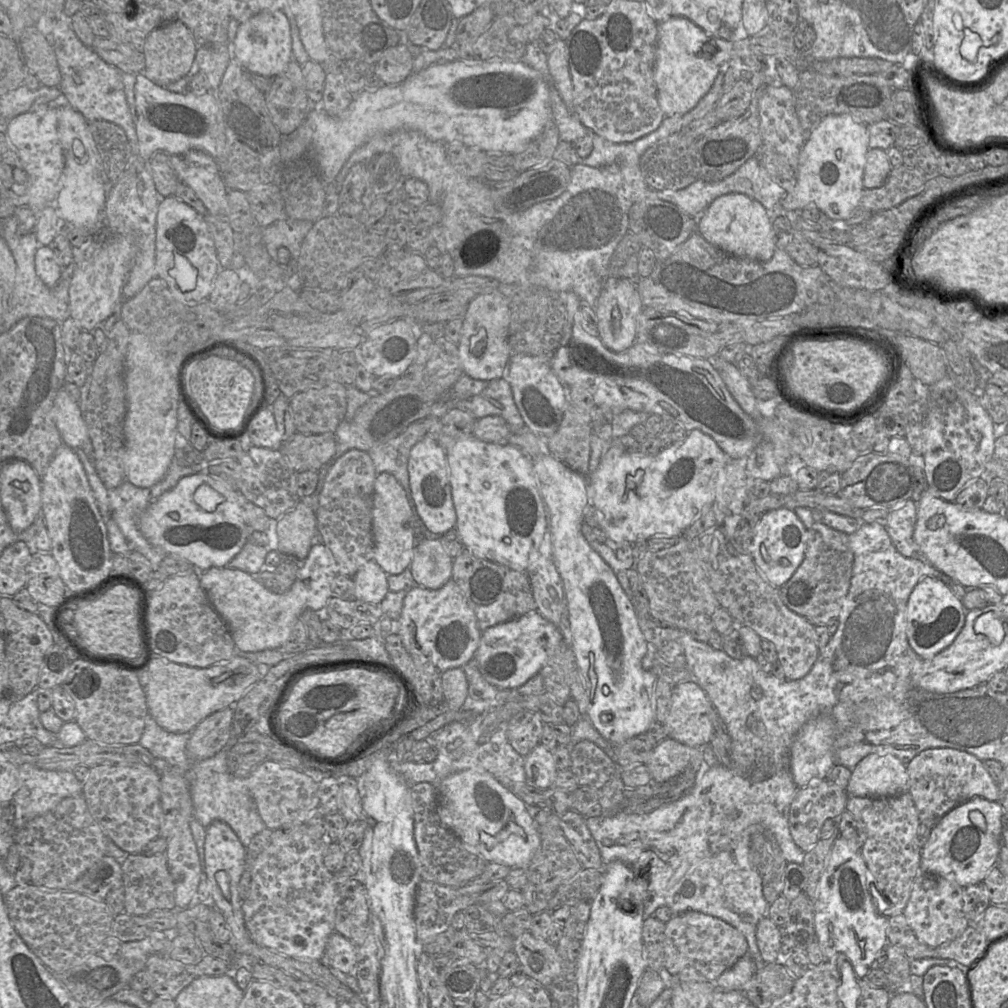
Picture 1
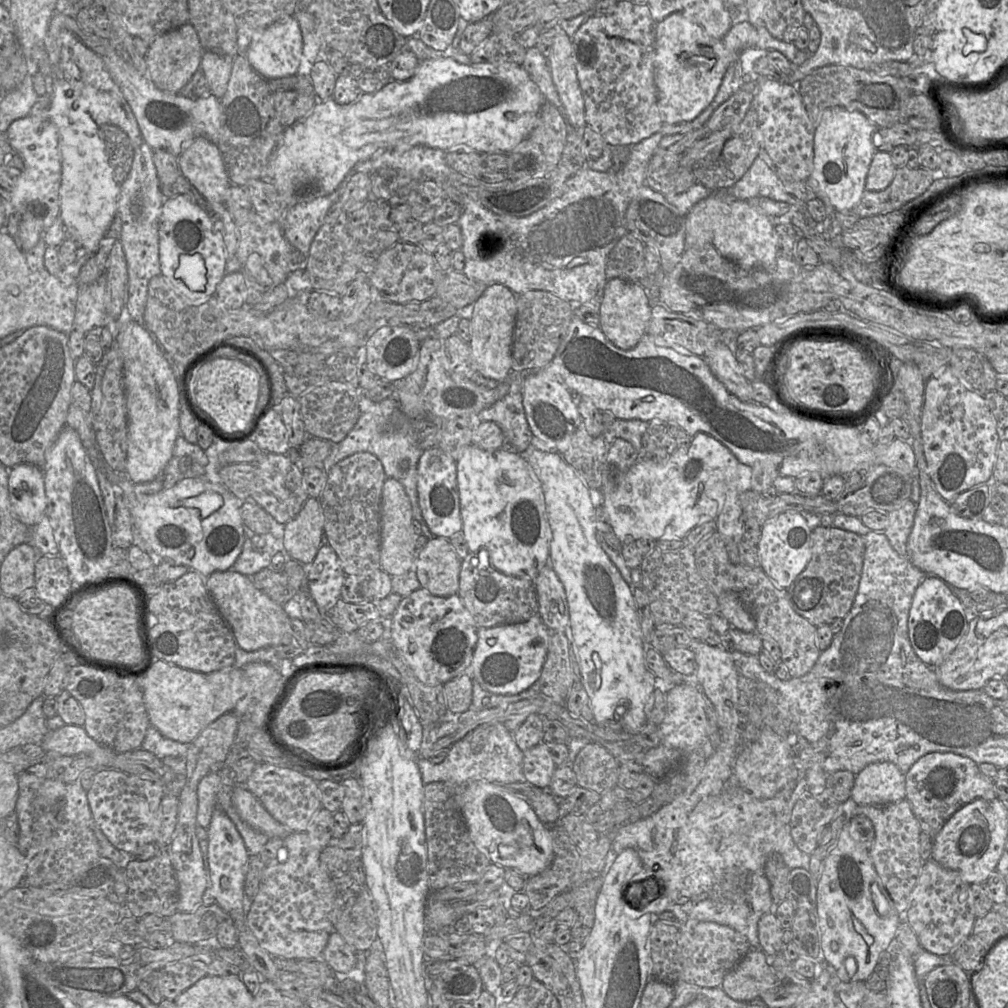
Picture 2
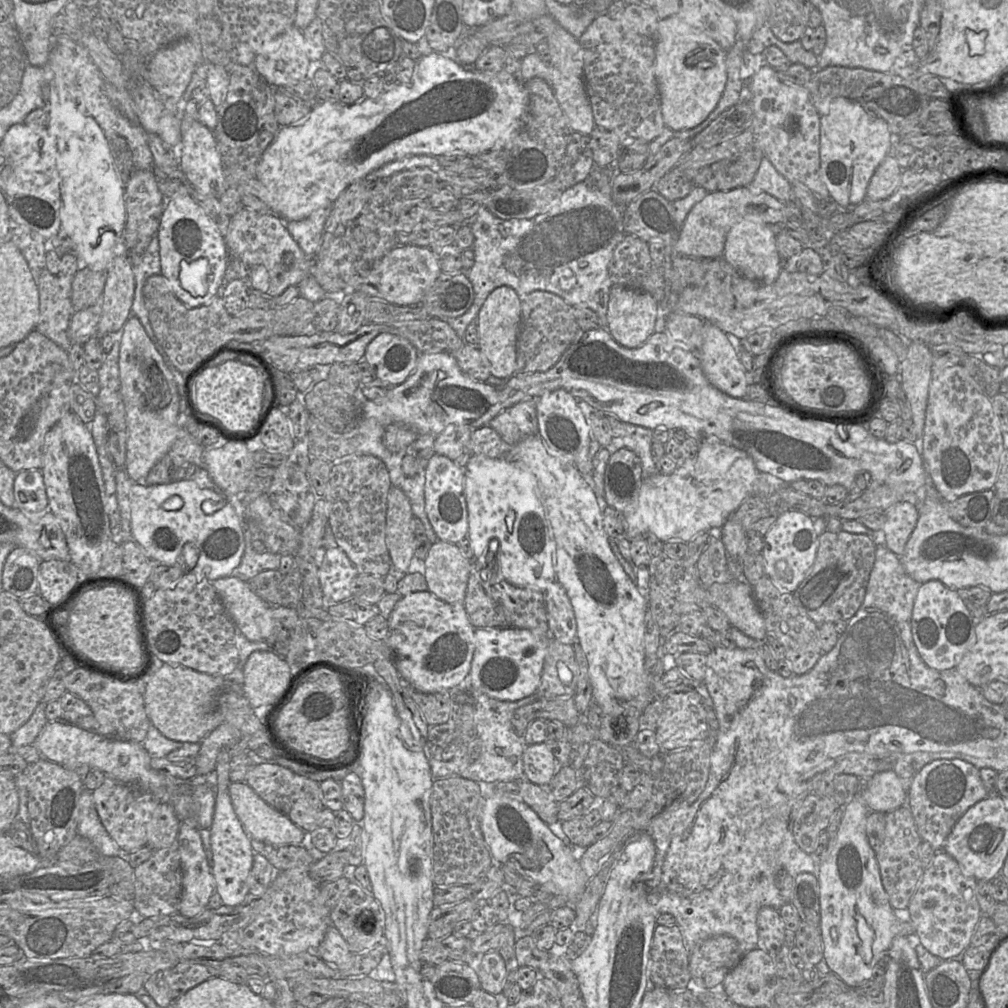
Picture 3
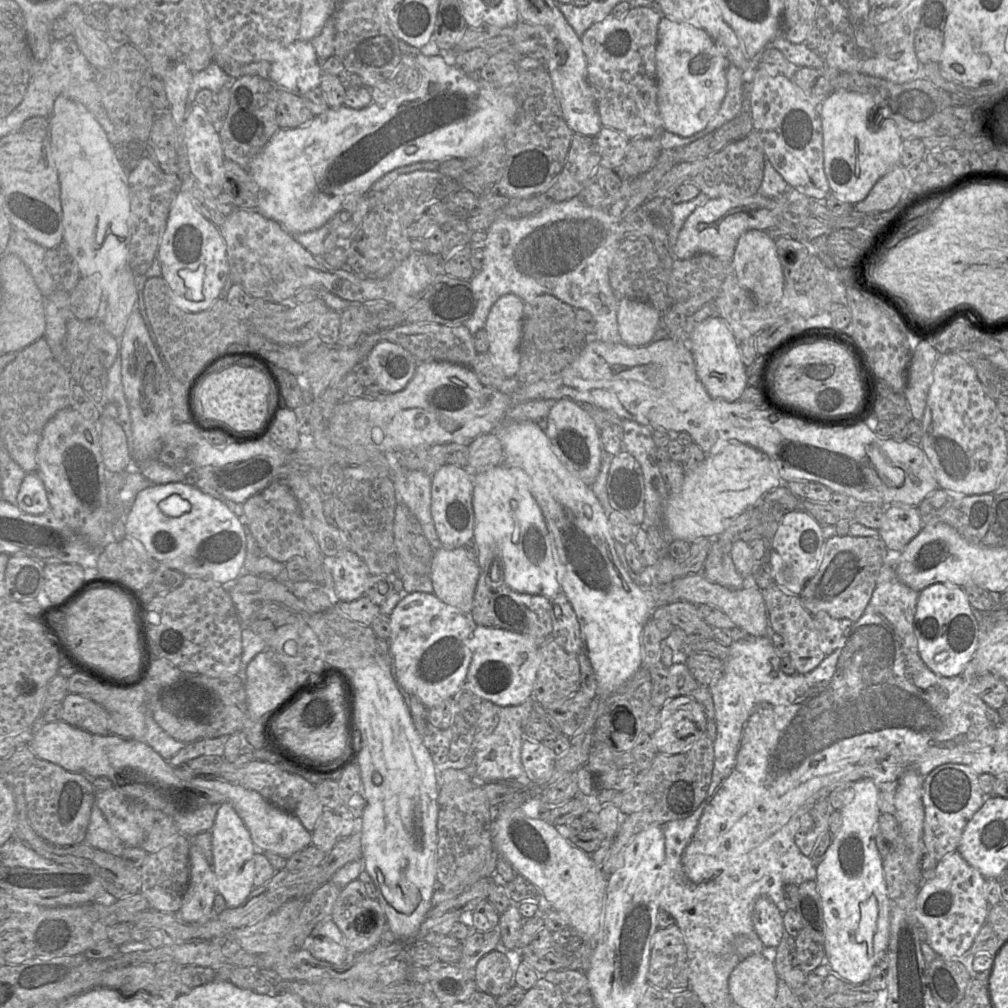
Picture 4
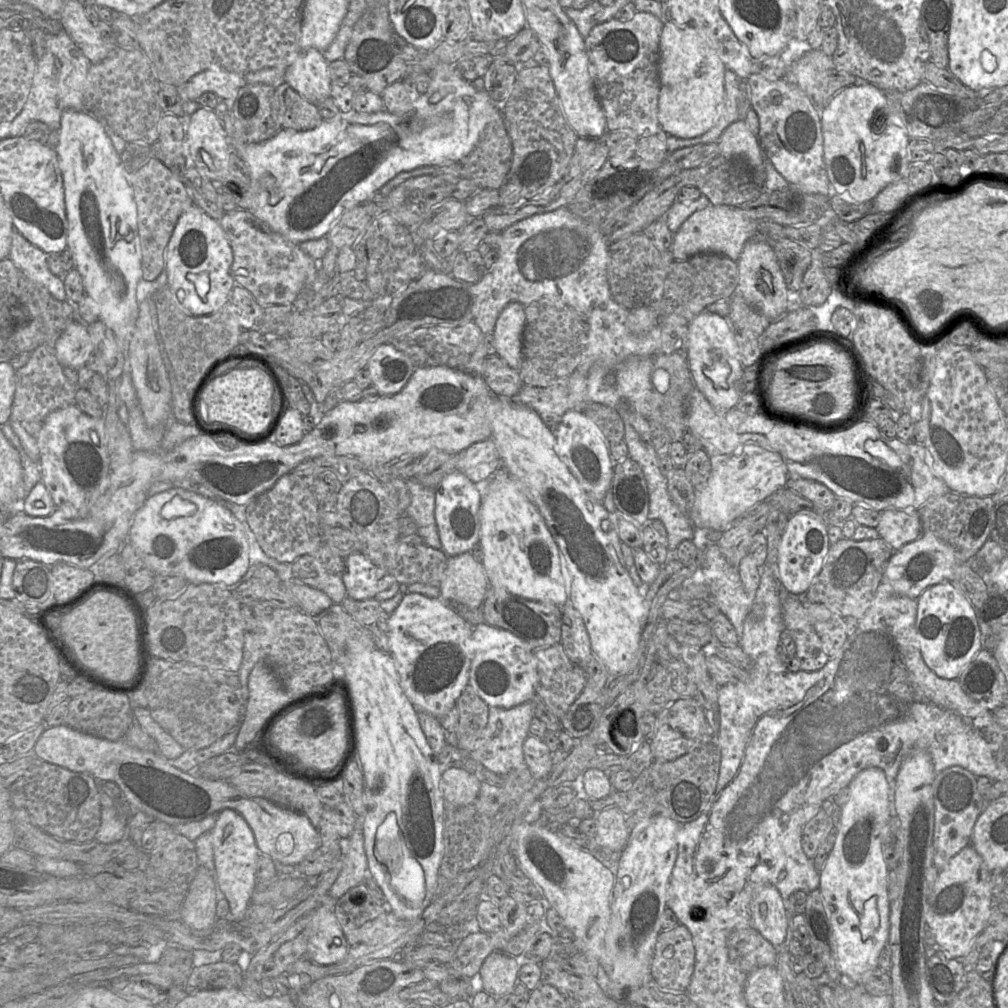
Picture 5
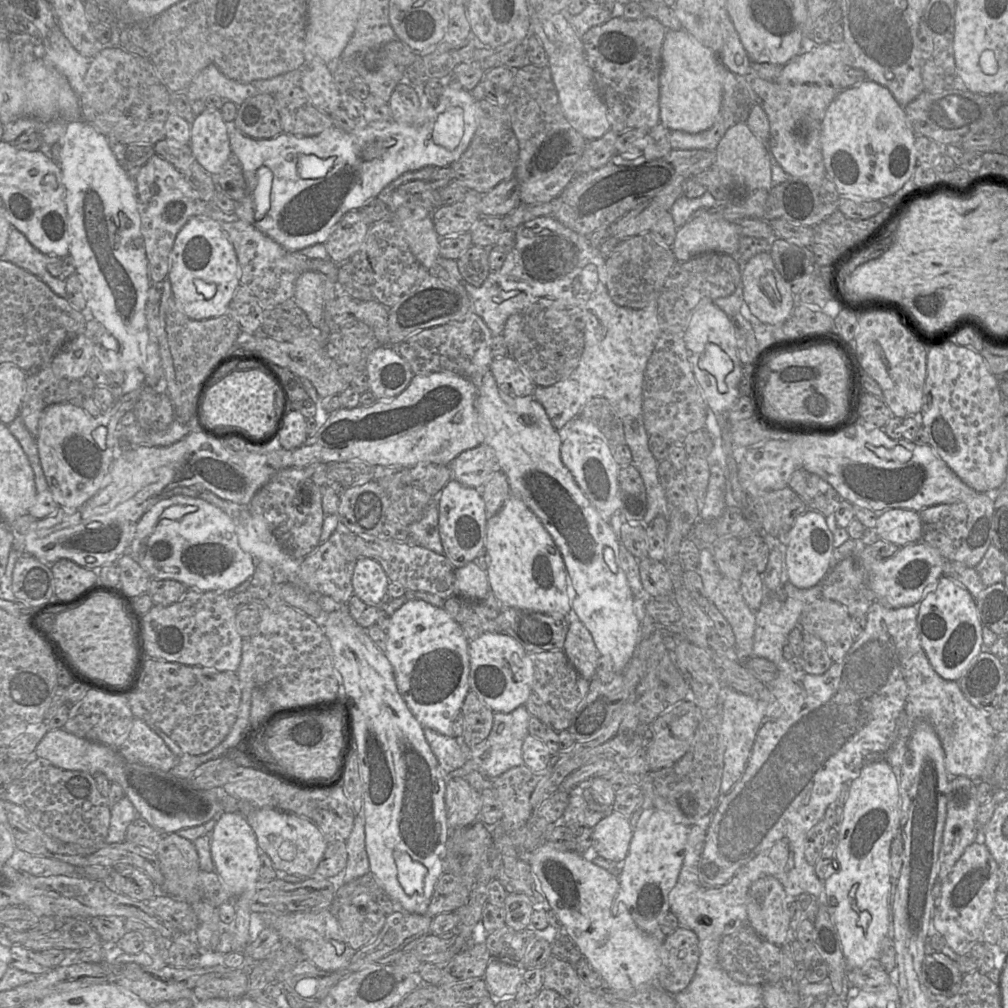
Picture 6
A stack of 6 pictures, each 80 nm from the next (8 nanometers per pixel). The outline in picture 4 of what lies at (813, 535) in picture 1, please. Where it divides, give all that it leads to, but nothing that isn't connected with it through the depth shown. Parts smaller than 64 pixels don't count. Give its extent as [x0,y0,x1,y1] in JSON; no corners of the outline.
[799,535,888,621]

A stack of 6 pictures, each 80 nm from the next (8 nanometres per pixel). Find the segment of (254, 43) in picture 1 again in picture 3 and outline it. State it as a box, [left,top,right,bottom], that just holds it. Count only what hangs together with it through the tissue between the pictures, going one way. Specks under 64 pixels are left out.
[253,26,310,88]

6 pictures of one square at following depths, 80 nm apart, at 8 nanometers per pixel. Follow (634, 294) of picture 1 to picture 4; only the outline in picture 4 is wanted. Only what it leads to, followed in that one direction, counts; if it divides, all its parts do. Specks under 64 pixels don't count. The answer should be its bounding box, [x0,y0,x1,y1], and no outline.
[617,299,661,347]

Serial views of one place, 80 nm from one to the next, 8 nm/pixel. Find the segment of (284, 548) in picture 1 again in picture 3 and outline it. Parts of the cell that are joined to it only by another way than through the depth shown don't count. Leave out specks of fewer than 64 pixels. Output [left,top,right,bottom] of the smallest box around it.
[295,498,338,567]

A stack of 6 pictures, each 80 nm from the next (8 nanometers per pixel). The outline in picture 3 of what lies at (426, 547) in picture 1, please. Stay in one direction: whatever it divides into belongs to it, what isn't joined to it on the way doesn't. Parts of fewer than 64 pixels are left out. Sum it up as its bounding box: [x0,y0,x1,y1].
[424,540,471,603]

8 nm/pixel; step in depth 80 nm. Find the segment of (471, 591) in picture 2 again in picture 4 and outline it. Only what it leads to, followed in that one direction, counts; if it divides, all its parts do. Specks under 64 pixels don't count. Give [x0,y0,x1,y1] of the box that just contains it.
[470,567,554,646]

